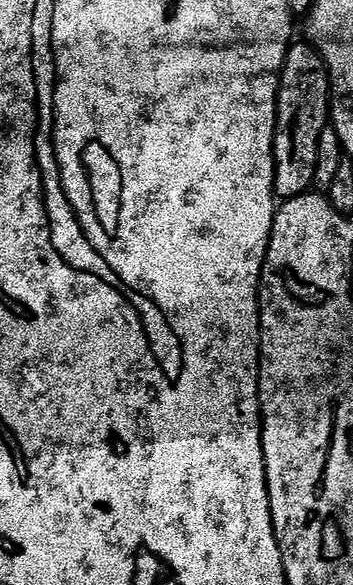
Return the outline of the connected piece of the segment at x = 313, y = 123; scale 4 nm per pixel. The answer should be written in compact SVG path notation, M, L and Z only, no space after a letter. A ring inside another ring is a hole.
M303 42L293 43L289 47L286 58L284 59L284 68L280 71L280 93L276 96L276 141L274 142L274 150L276 151L276 196L281 201L293 200L296 196L303 196L309 191L316 182L316 163L318 162L318 142L322 130L329 127L330 124L330 81L328 79L328 68L324 64L323 58L320 56L320 51L313 48L311 43Z

